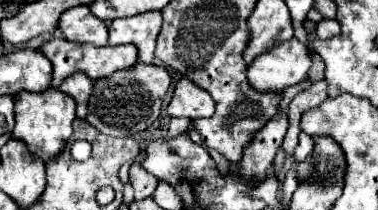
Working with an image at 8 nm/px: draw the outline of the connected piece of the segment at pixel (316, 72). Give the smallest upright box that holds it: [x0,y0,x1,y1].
[308,55,324,83]

